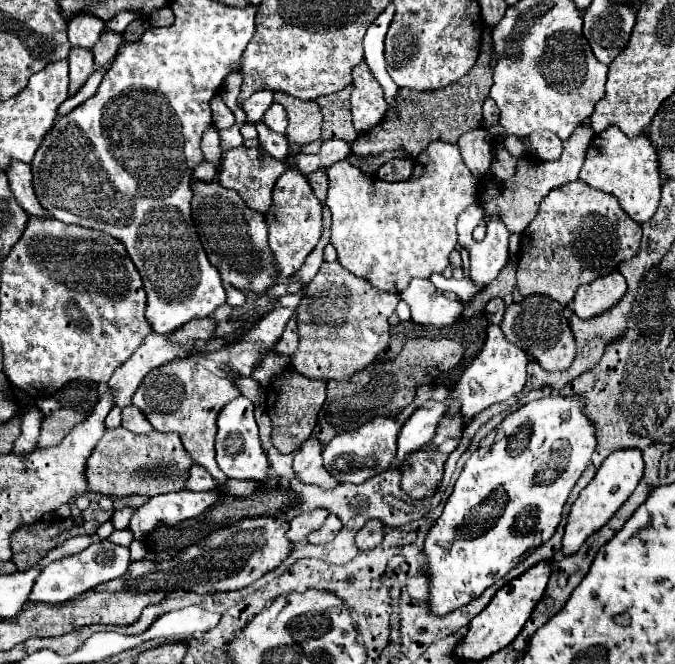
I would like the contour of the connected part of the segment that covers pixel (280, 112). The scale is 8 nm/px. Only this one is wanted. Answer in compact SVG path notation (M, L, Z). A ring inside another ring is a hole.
M274 102L274 104L266 110L262 122L264 122L270 130L274 130L274 132L278 132L278 134L286 134L288 114L286 114L286 110L284 110L282 104L276 104L276 102Z

